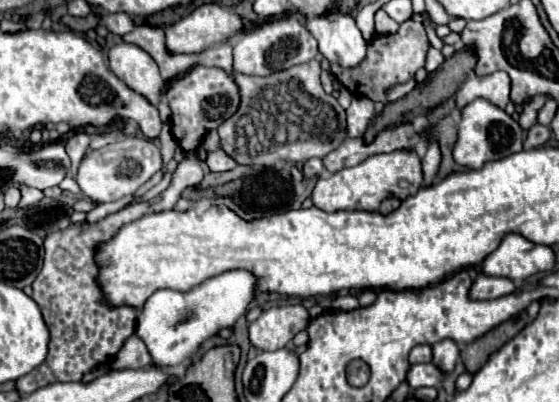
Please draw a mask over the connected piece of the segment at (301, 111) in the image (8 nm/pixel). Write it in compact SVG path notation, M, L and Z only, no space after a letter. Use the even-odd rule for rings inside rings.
M312 59L302 65L294 65L286 71L272 73L268 77L254 77L254 75L242 75L234 73L234 79L242 93L242 105L234 117L224 121L218 127L220 135L220 147L238 163L252 169L264 169L266 159L270 161L308 161L312 157L324 157L326 153L334 151L344 139L346 139L346 127L344 127L344 109L338 105L338 101L332 95L326 95L320 83L322 67L318 59Z

